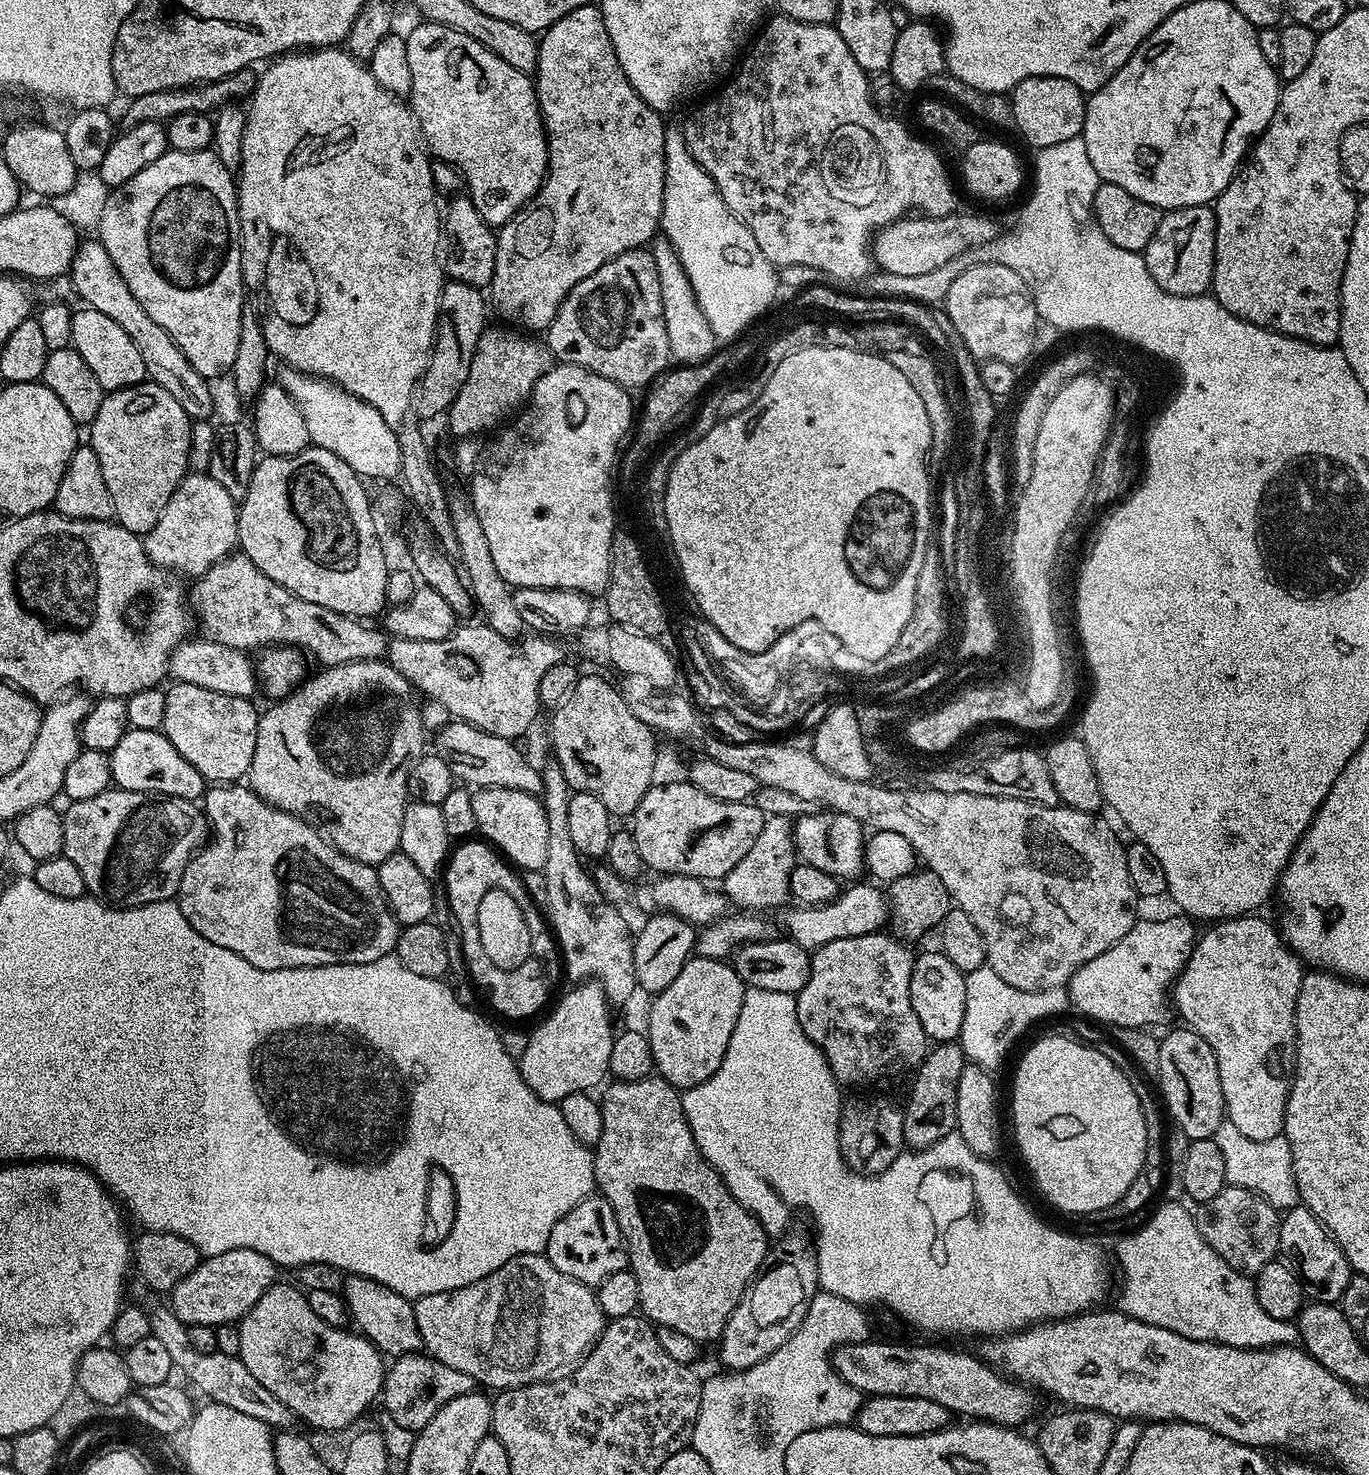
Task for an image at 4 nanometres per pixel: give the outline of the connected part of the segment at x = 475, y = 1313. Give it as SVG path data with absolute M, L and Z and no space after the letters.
M544 1254L515 1256L494 1270L494 1274L486 1274L486 1278L470 1286L442 1294L426 1294L415 1301L414 1318L418 1322L420 1343L427 1355L438 1362L446 1362L446 1366L454 1366L454 1370L462 1370L462 1374L470 1374L477 1385L491 1390L539 1384L555 1377L587 1353L604 1333L606 1323L595 1291L589 1285L566 1278L566 1274L554 1270Z

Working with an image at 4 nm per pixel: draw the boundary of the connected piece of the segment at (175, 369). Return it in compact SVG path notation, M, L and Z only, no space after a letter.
M99 239L79 241L72 259L71 276L73 290L84 299L83 303L87 307L98 310L98 314L106 314L106 318L114 318L114 322L118 322L118 326L122 326L122 330L130 334L130 342L134 342L138 355L142 358L142 366L146 366L147 379L162 386L166 394L173 396L189 419L208 420L213 410L209 381L198 374L198 370L194 370L190 362L186 362L186 356L182 354L182 350L178 350L174 338L170 338L170 334L166 334L166 330L162 330L162 326L158 326L158 322L154 322L154 318L150 318L150 314L142 310L142 302L138 302L134 294L130 294L126 282L118 274L110 254L106 254Z

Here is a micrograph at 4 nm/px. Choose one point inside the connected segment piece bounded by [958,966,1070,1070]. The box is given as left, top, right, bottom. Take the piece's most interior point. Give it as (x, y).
(997, 1014)

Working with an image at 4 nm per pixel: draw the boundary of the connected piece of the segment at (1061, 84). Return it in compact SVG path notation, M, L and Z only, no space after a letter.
M1038 76L1018 82L1018 86L1010 93L1010 99L1018 132L1028 136L1029 142L1036 144L1035 146L1066 142L1083 133L1086 94L1076 88L1074 82L1058 80L1051 76Z

